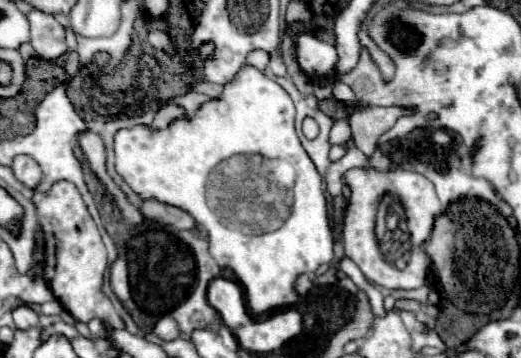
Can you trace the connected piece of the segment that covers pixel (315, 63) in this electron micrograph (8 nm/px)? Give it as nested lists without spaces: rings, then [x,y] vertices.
[[[303,33],[303,35],[299,35],[295,47],[297,47],[299,65],[307,75],[325,77],[325,75],[333,73],[337,53],[331,43],[325,43],[321,39],[313,37],[313,33]]]

